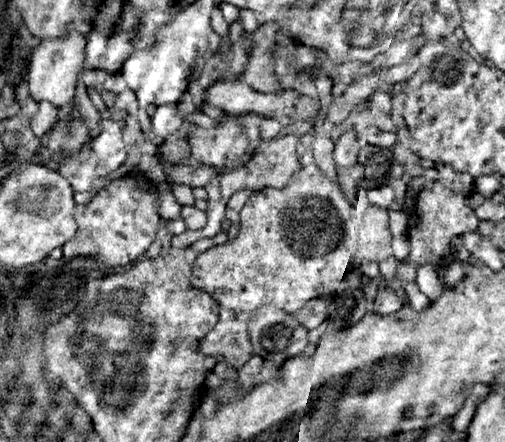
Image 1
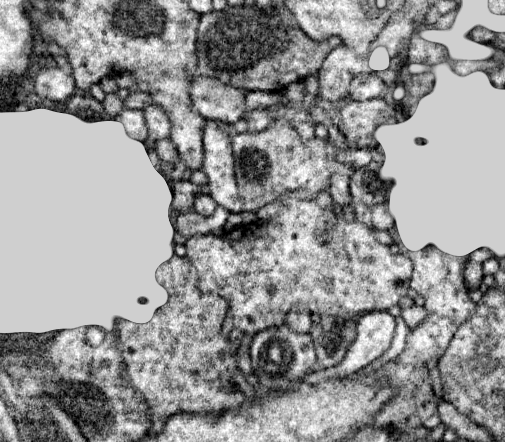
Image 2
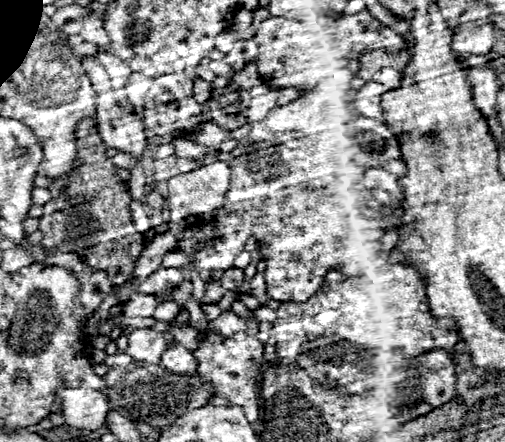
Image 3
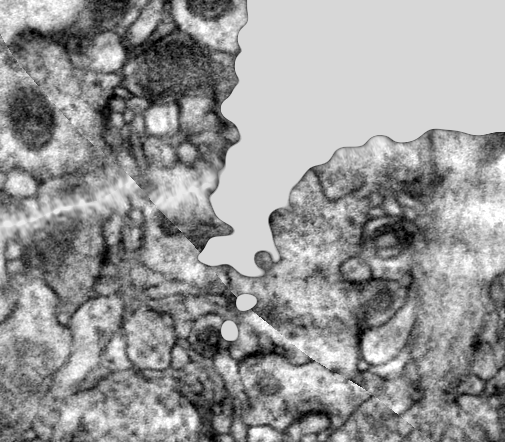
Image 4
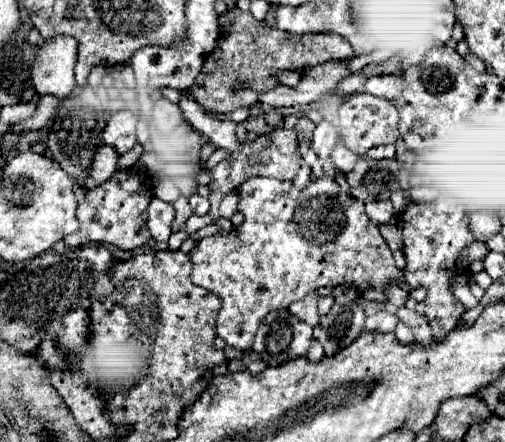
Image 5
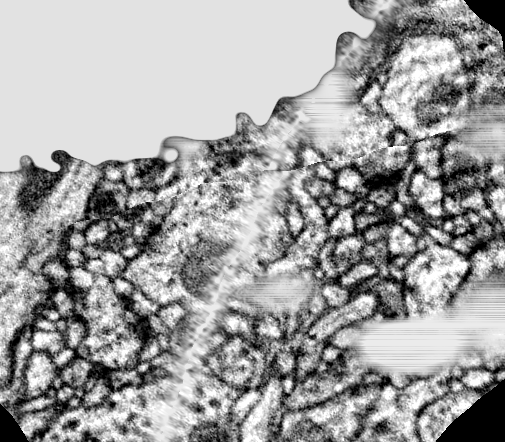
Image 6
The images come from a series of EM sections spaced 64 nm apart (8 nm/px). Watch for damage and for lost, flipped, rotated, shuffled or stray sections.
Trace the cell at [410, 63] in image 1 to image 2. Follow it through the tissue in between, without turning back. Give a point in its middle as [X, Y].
[362, 89]

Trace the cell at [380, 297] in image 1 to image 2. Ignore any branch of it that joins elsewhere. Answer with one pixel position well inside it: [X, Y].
[375, 331]

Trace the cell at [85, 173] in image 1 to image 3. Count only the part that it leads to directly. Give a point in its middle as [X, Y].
[178, 359]

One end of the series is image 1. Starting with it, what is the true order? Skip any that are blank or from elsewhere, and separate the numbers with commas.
1, 6, 5, 3, 4, 2

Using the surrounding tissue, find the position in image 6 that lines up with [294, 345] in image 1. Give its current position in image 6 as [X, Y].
[132, 171]

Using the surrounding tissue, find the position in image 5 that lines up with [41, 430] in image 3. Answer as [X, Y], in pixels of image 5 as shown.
[27, 35]

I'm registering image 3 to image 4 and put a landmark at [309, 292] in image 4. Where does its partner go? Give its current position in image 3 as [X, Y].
[309, 174]

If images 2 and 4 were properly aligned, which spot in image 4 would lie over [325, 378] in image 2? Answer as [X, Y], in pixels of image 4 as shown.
[419, 287]

